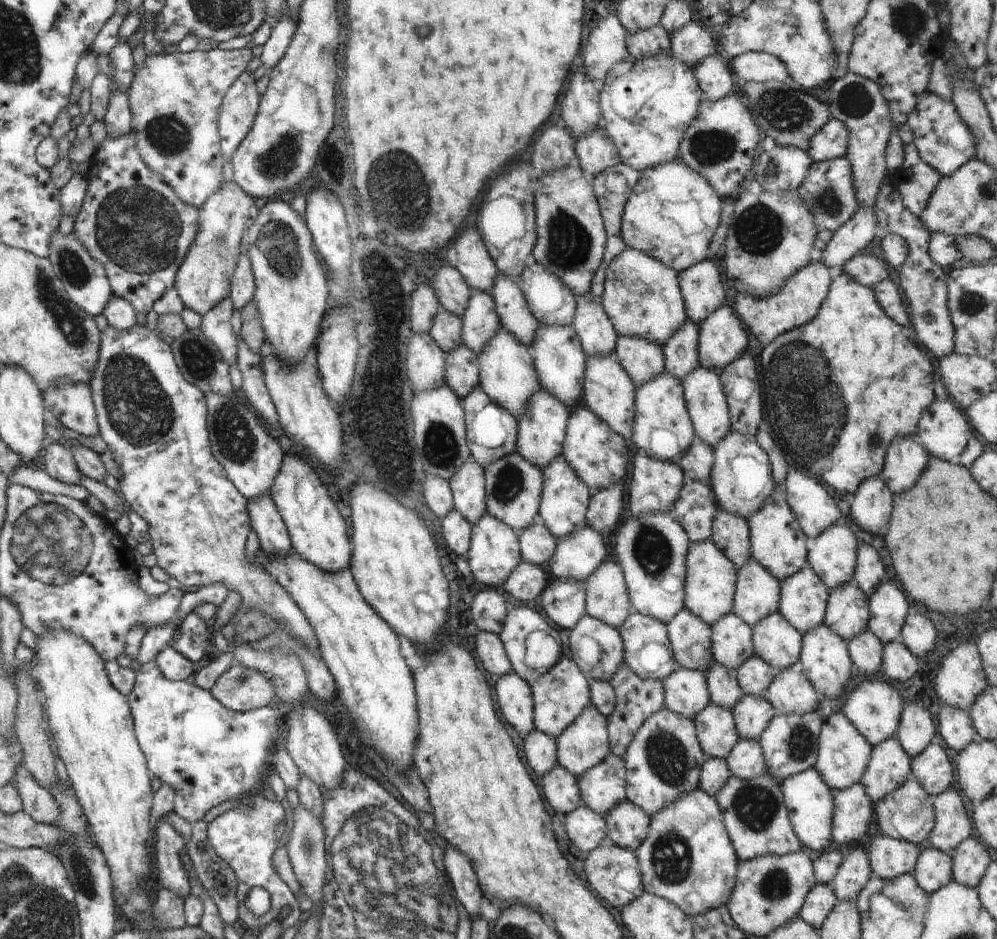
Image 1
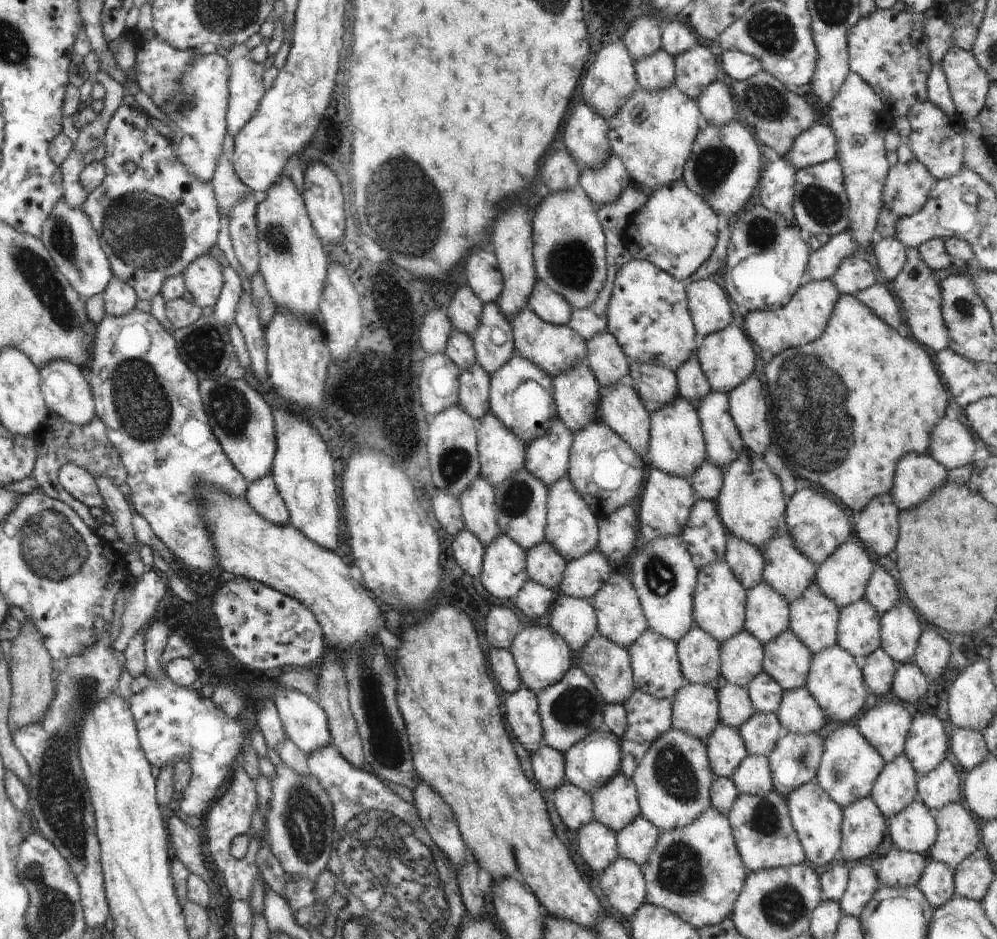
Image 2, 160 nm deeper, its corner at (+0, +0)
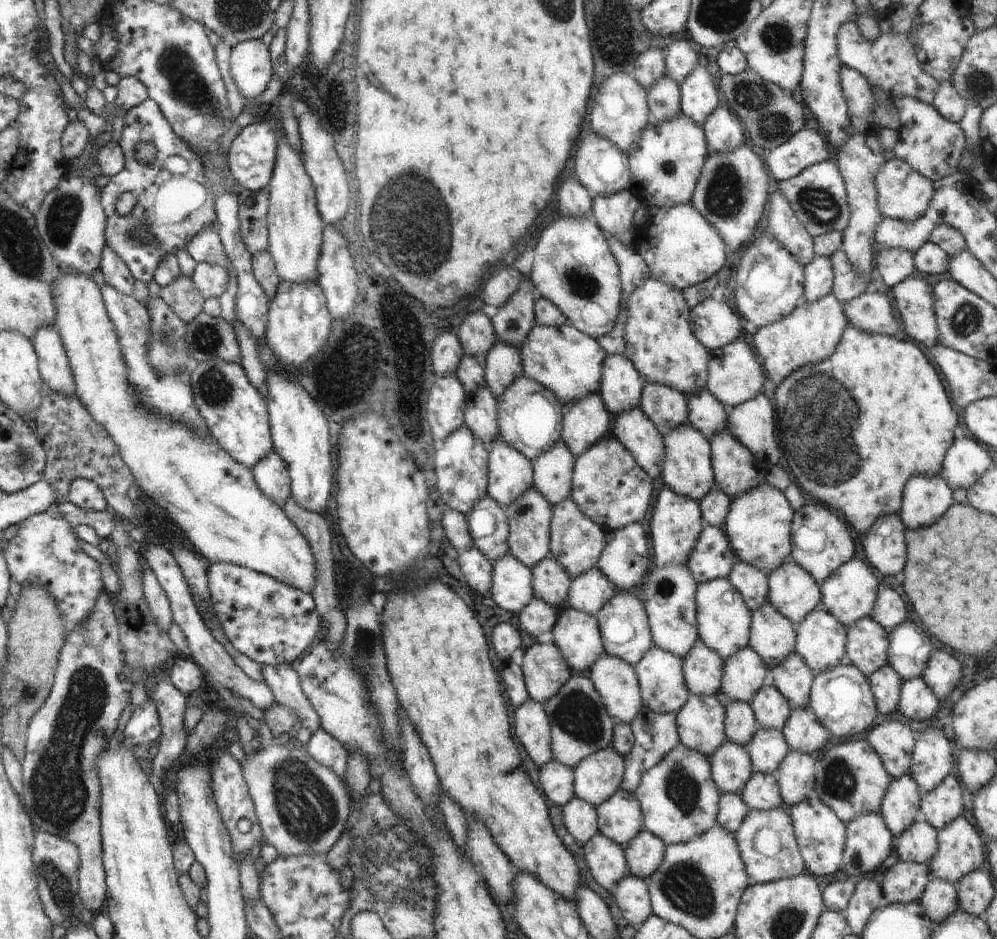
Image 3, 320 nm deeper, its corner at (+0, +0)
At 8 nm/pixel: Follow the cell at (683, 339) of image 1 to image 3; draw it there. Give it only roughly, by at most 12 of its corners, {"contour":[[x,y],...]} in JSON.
{"contour":[[705,388],[685,398],[687,424],[706,439],[726,428],[723,405]]}

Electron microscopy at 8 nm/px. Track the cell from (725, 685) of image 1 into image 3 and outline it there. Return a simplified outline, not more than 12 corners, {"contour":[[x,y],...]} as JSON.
{"contour":[[723,699],[726,740],[745,745],[759,727],[749,704]]}

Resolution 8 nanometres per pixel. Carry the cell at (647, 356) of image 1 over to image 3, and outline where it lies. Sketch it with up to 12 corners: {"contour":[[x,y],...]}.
{"contour":[[641,380],[638,408],[662,437],[688,420],[686,398]]}

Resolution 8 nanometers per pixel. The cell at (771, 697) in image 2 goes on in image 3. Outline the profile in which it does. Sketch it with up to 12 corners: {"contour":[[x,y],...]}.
{"contour":[[773,686],[749,704],[760,728],[781,731],[790,707]]}

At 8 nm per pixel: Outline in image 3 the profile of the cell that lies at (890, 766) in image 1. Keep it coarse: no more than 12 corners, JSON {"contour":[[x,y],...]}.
{"contour":[[908,773],[888,782],[878,814],[893,838],[915,820]]}

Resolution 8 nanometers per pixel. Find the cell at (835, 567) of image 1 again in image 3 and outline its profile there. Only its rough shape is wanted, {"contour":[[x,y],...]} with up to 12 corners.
{"contour":[[853,556],[818,585],[846,629],[868,616],[879,583]]}

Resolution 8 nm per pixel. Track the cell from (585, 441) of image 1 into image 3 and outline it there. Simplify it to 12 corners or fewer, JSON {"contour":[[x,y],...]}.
{"contour":[[608,435],[574,458],[569,497],[603,533],[643,521],[651,482]]}

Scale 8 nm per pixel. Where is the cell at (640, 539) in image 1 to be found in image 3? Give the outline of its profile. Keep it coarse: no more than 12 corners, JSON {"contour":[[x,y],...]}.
{"contour":[[654,565],[639,587],[652,645],[681,659],[698,638],[697,585]]}

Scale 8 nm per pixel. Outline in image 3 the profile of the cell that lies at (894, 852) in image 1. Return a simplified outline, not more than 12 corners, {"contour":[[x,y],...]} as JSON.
{"contour":[[899,861],[882,876],[888,904],[919,903],[927,864]]}

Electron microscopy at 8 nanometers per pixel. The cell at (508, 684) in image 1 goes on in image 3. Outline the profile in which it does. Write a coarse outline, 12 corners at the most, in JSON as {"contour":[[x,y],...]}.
{"contour":[[527,698],[513,732],[537,769],[551,760],[542,704]]}

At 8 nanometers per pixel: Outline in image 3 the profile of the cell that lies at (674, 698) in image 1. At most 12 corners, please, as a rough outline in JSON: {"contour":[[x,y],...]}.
{"contour":[[689,694],[679,743],[708,758],[726,740],[719,695]]}

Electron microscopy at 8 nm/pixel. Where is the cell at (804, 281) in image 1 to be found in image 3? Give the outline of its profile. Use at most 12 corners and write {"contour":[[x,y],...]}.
{"contour":[[829,292],[751,335],[777,386],[825,360],[847,320]]}

